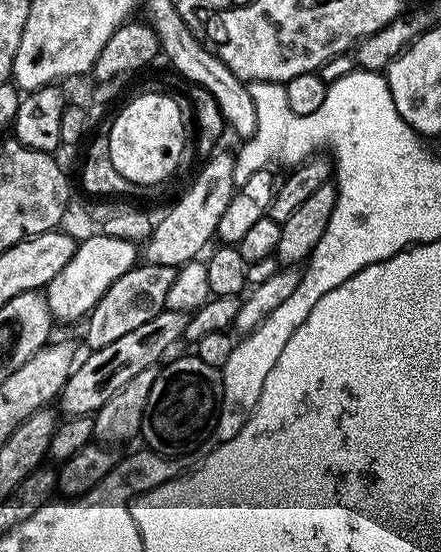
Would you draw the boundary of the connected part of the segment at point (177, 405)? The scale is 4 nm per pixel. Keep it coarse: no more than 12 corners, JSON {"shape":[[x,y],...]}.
{"shape":[[196,356],[158,369],[139,438],[184,456],[214,437],[221,370]]}

